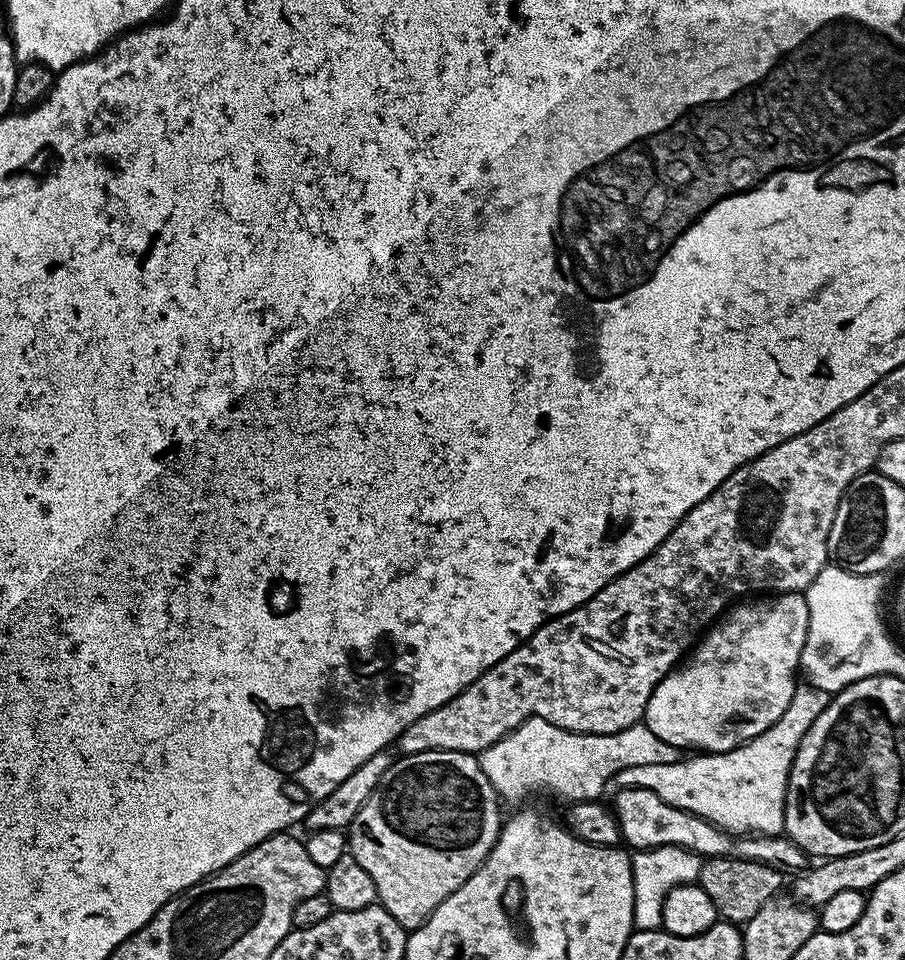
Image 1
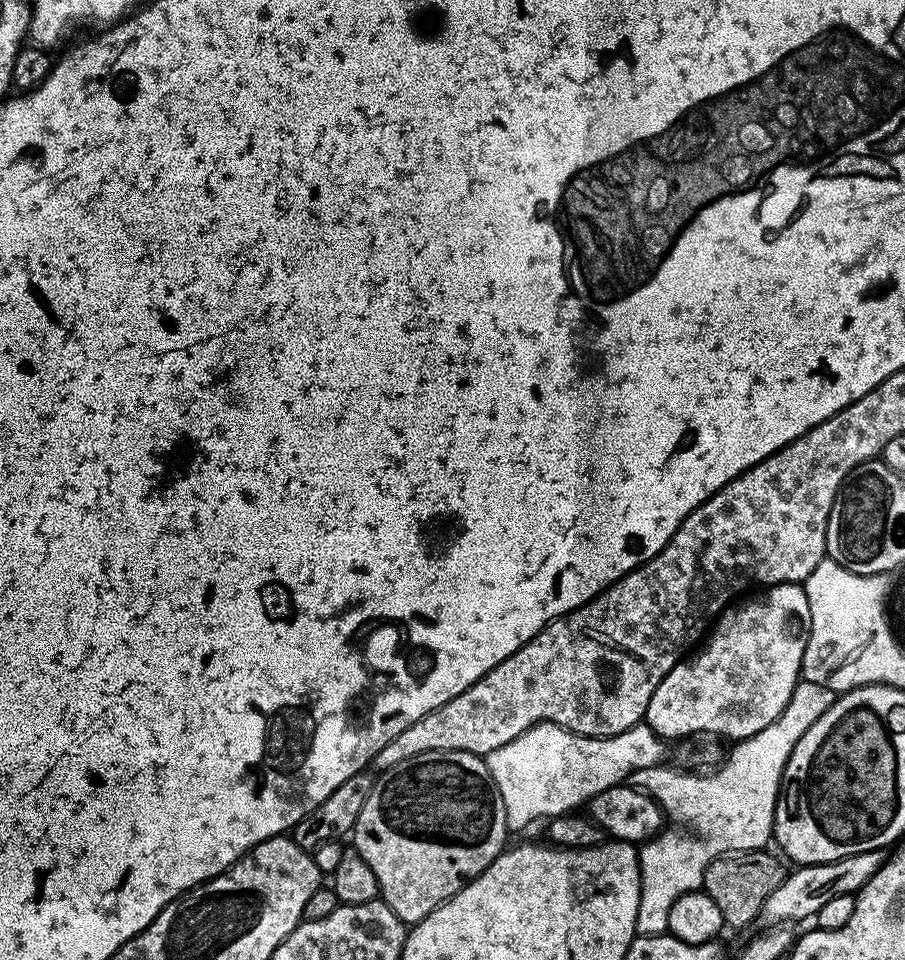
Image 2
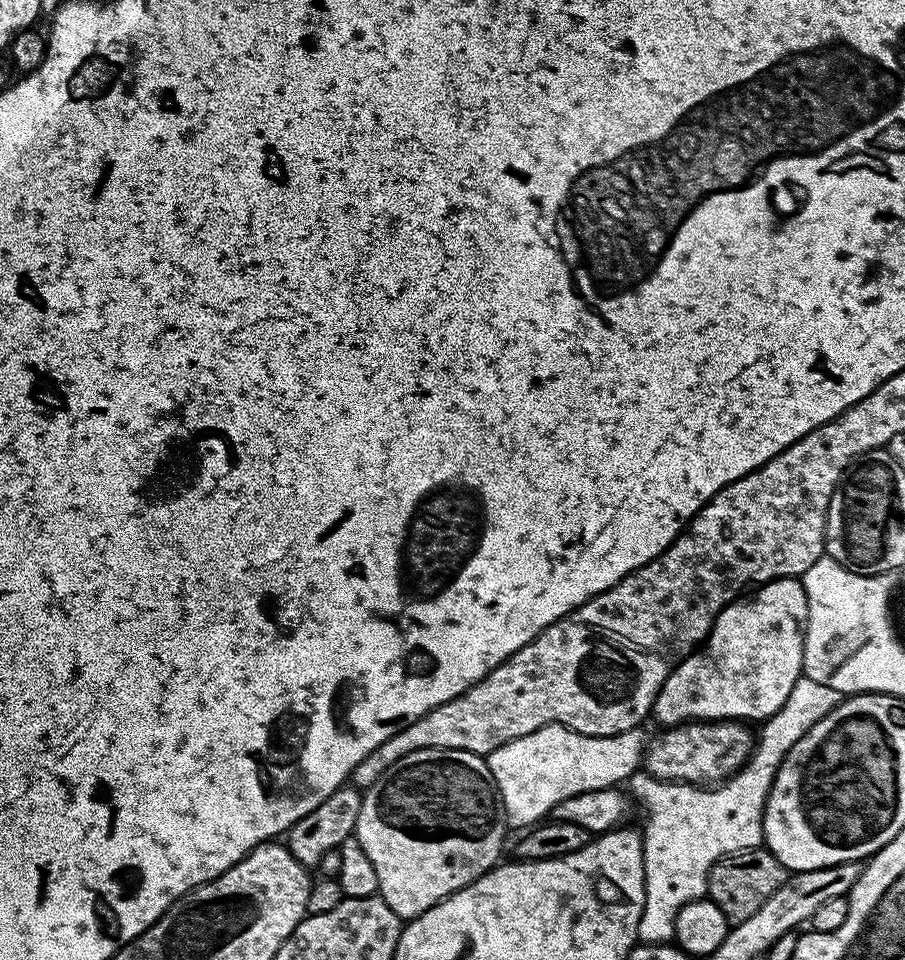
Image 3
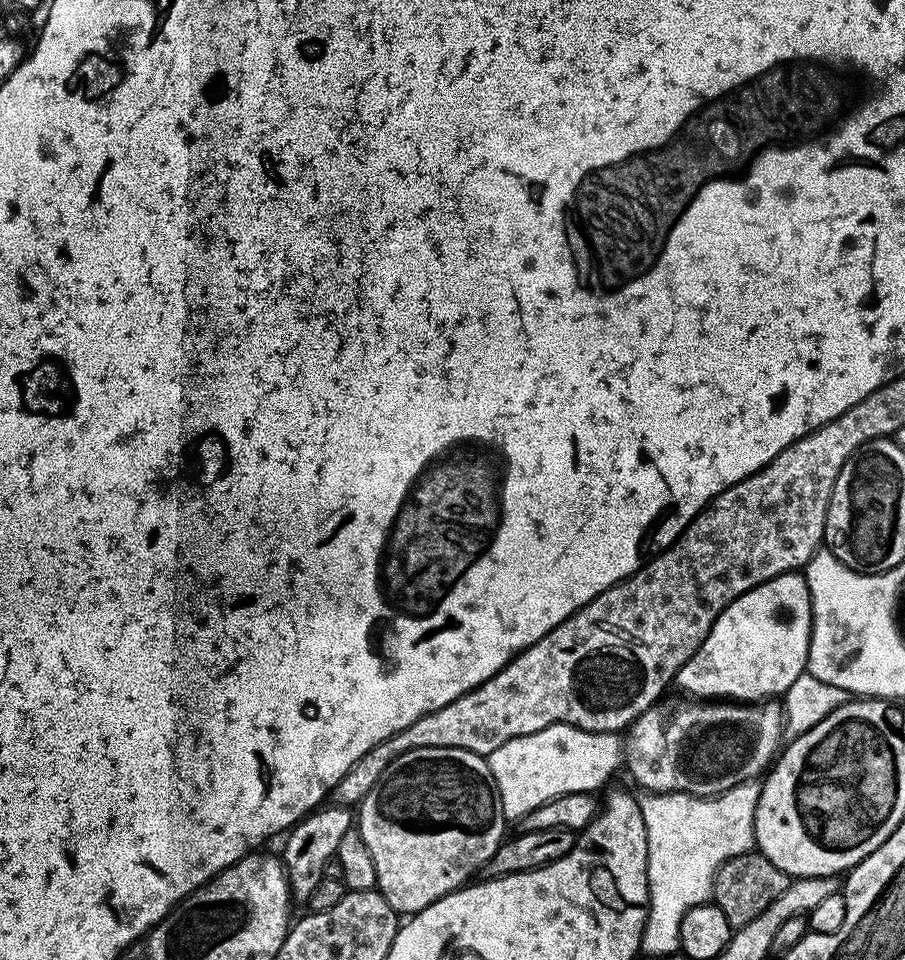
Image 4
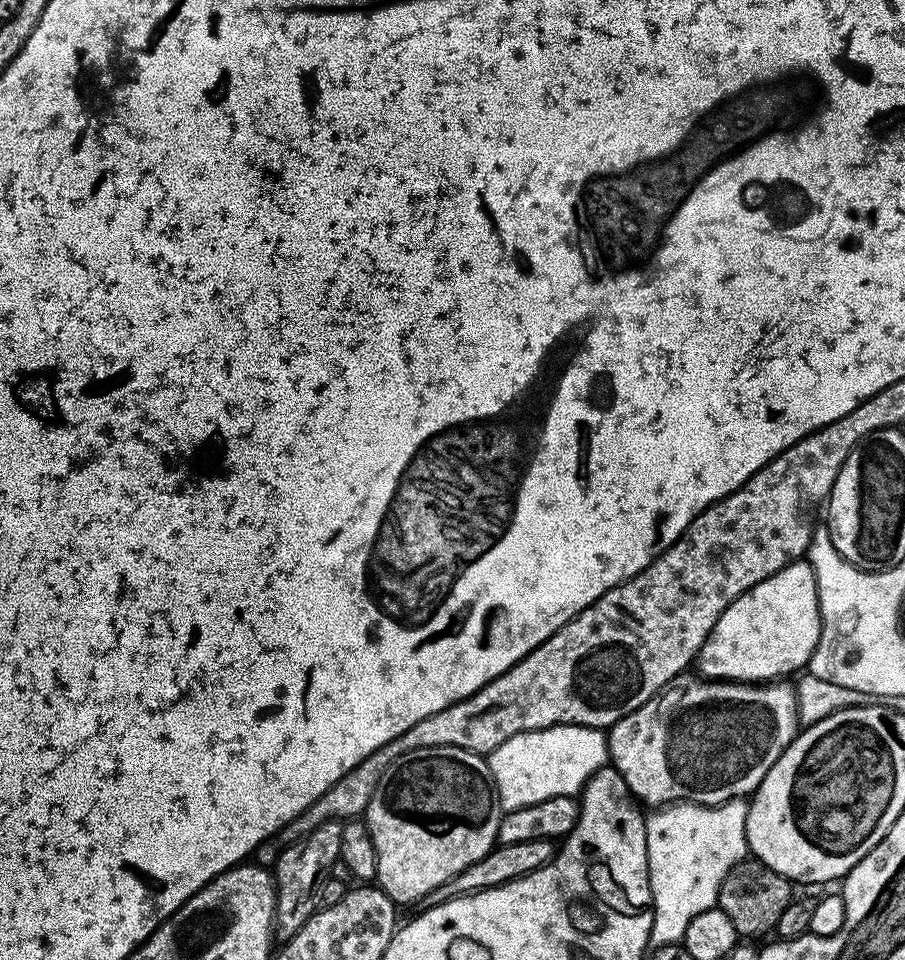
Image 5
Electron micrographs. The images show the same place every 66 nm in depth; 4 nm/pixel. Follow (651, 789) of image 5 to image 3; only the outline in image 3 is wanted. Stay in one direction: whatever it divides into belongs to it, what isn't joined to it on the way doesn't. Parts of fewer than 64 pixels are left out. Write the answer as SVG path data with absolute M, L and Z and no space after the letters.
M735 720L689 722L669 727L656 741L647 745L643 767L660 780L675 780L681 784L712 786L739 772L752 754L754 732L749 725Z

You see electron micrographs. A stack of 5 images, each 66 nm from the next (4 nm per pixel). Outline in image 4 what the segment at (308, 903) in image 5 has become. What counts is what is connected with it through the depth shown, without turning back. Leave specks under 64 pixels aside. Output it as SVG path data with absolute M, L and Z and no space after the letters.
M335 802L309 812L304 819L292 825L286 836L288 841L284 844L282 859L284 868L288 872L288 885L292 888L293 901L307 902L314 894L318 882L324 880L327 862L336 856L342 837L346 834L346 830L350 830L353 826L353 809Z

